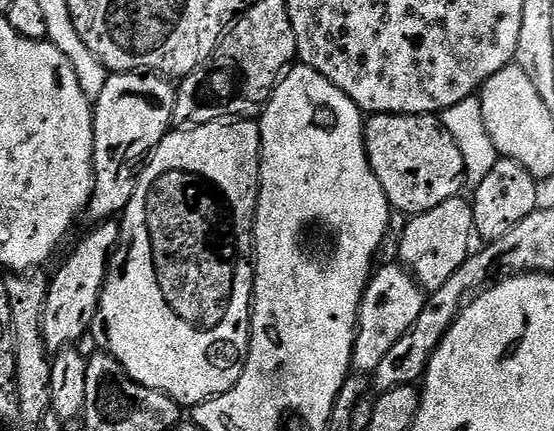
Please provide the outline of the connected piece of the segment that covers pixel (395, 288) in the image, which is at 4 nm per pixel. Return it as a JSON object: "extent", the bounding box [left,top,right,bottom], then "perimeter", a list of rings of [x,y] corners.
{"extent":[353,264,426,376],"perimeter":[[[400,264],[385,266],[376,271],[369,279],[369,287],[361,301],[361,311],[357,313],[357,335],[353,345],[354,371],[366,376],[372,375],[379,368],[383,356],[391,352],[391,347],[415,324],[419,312],[423,312],[426,291],[418,286],[413,275]]]}

